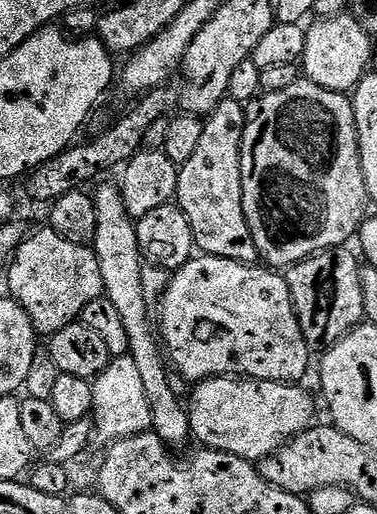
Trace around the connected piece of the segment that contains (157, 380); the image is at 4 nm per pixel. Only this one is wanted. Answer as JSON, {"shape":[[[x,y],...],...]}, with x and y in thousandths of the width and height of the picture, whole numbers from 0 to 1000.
{"shape":[[[313,358],[273,360],[263,370],[249,370],[247,389],[252,393],[247,482],[257,512],[268,519],[279,584],[310,601],[310,613],[332,636],[337,687],[347,691],[355,710],[366,716],[403,800],[403,840],[448,870],[467,870],[464,866],[504,856],[504,813],[493,798],[472,796],[475,772],[454,759],[454,745],[443,739],[448,718],[438,708],[435,681],[406,638],[406,609],[403,603],[401,609],[390,603],[390,562],[379,556],[385,510],[369,490],[361,432],[332,411],[326,379]]]}

